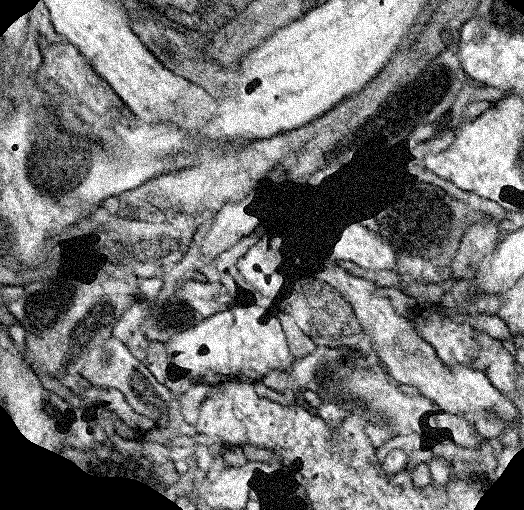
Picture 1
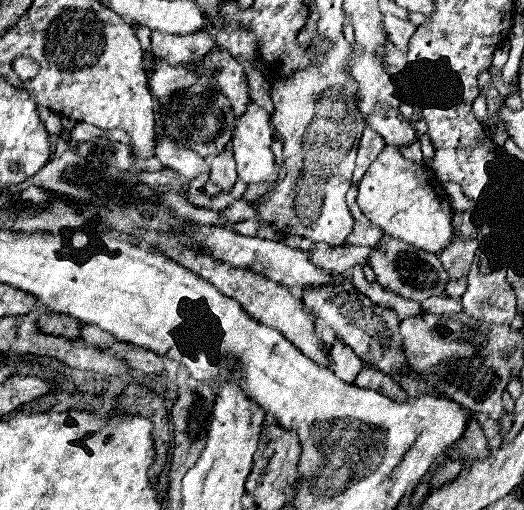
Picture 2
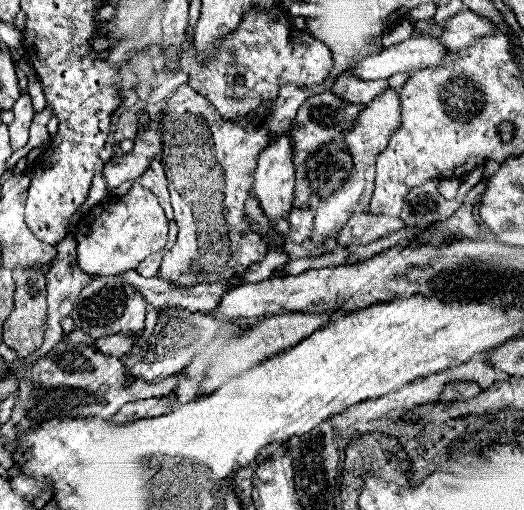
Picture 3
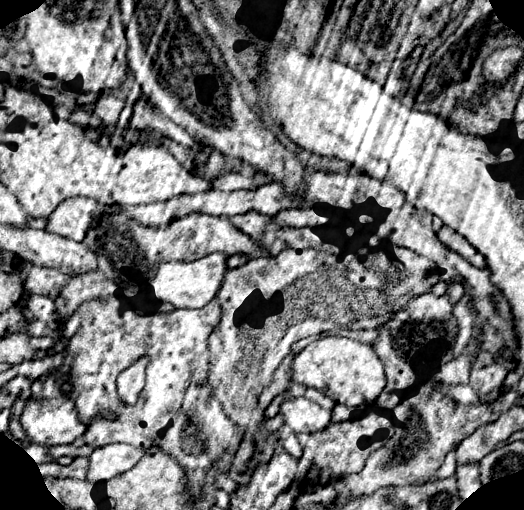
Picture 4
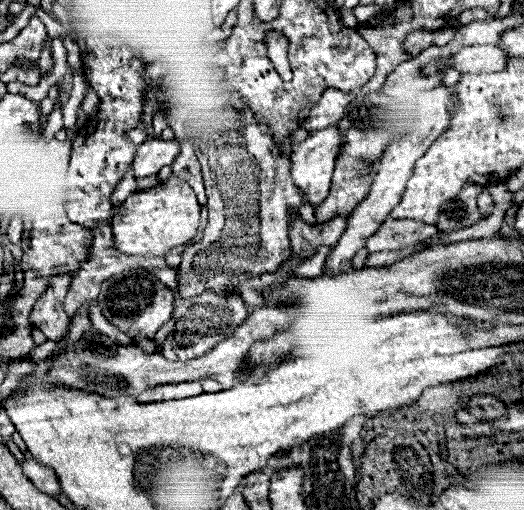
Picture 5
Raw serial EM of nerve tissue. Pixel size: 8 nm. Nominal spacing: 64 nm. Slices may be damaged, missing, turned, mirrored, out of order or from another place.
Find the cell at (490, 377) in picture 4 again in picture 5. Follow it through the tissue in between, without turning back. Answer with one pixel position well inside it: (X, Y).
(46, 314)

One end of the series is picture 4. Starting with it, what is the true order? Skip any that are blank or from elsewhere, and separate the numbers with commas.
4, 5, 3, 2, 1

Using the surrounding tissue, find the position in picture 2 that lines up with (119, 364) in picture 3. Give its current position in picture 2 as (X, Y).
(395, 331)

